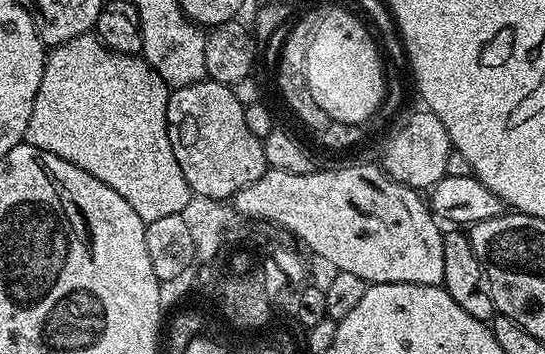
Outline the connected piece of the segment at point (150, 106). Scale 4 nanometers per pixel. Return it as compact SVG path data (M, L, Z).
M92 32L84 33L67 43L48 50L43 79L39 83L35 103L31 107L31 119L27 123L25 141L51 155L59 155L59 159L67 159L67 163L95 175L95 179L99 179L99 183L107 183L107 187L111 187L111 191L123 195L123 199L127 199L127 203L131 203L135 215L139 215L139 219L143 219L146 223L155 219L164 219L166 215L185 213L188 210L191 194L187 179L183 179L183 171L179 167L179 162L175 159L175 151L171 151L171 139L167 135L167 103L169 102L170 92L170 86L166 85L165 80L146 63L144 57L117 53L105 46L100 38Z

